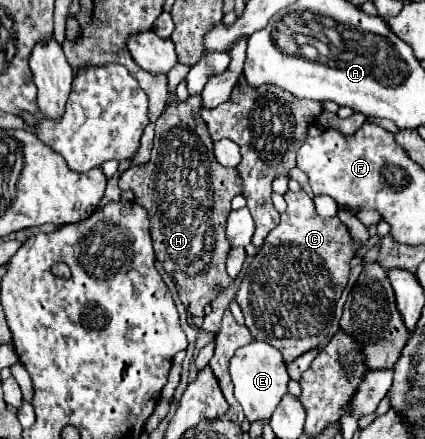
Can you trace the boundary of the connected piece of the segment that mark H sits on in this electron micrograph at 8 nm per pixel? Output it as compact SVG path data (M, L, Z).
M193 95L181 103L175 99L155 123L155 145L149 163L131 167L119 177L119 187L133 191L133 203L147 211L155 257L173 277L179 299L189 315L203 315L203 307L233 281L225 271L225 261L231 249L225 237L225 219L231 211L231 199L239 195L239 175L235 175L235 167L223 167L213 157L213 141L207 135L207 127L199 115L199 105L199 95Z

